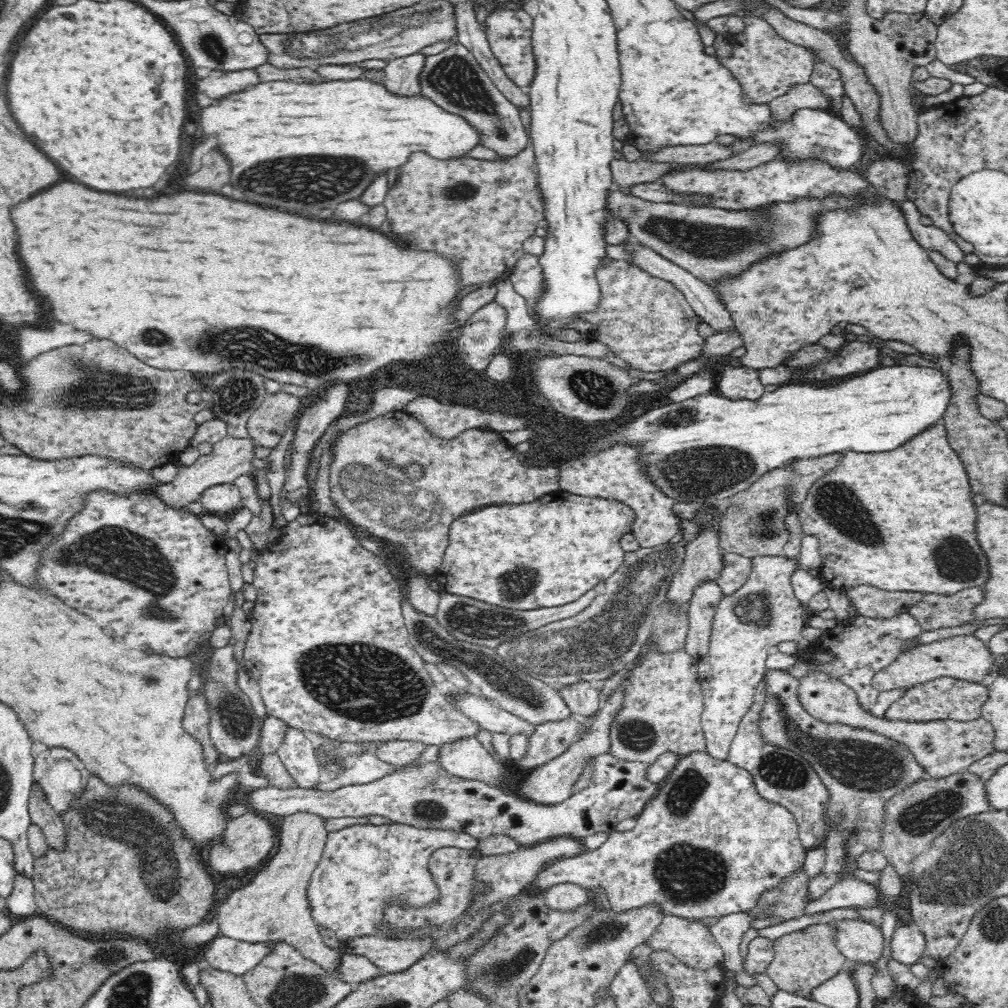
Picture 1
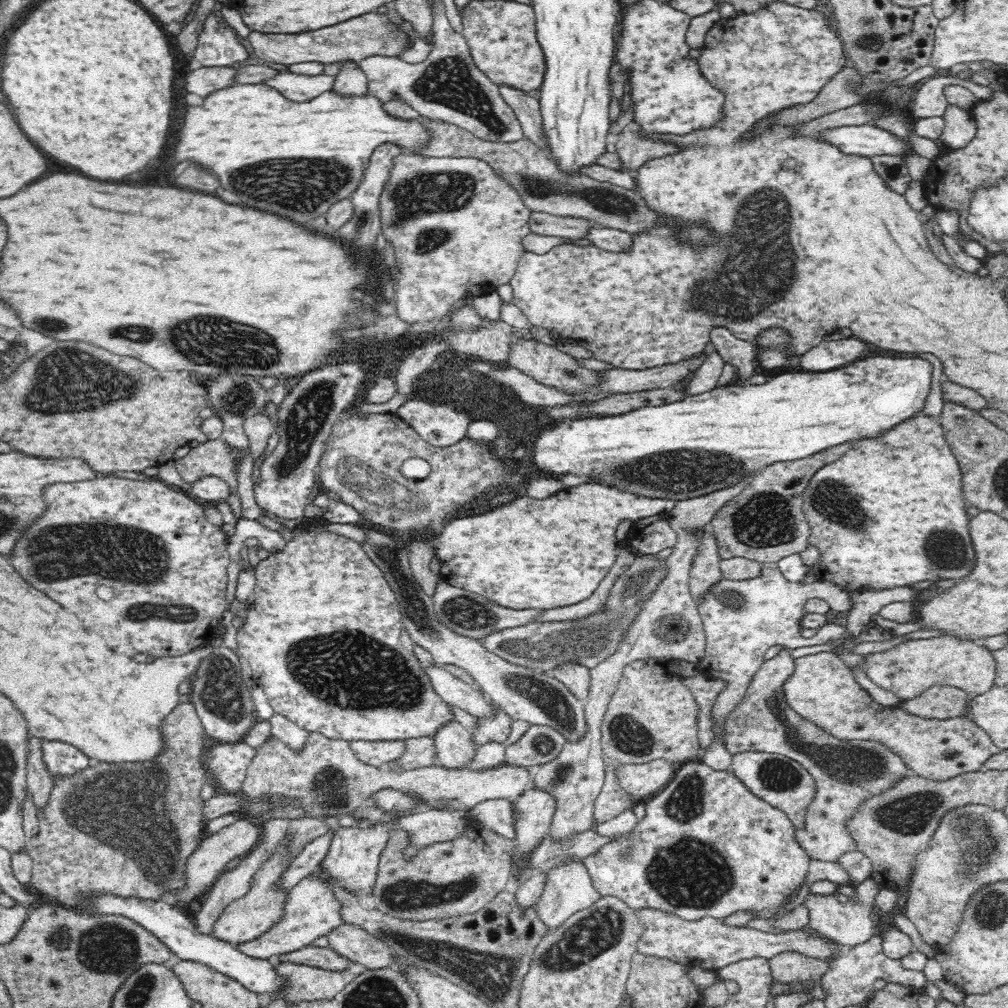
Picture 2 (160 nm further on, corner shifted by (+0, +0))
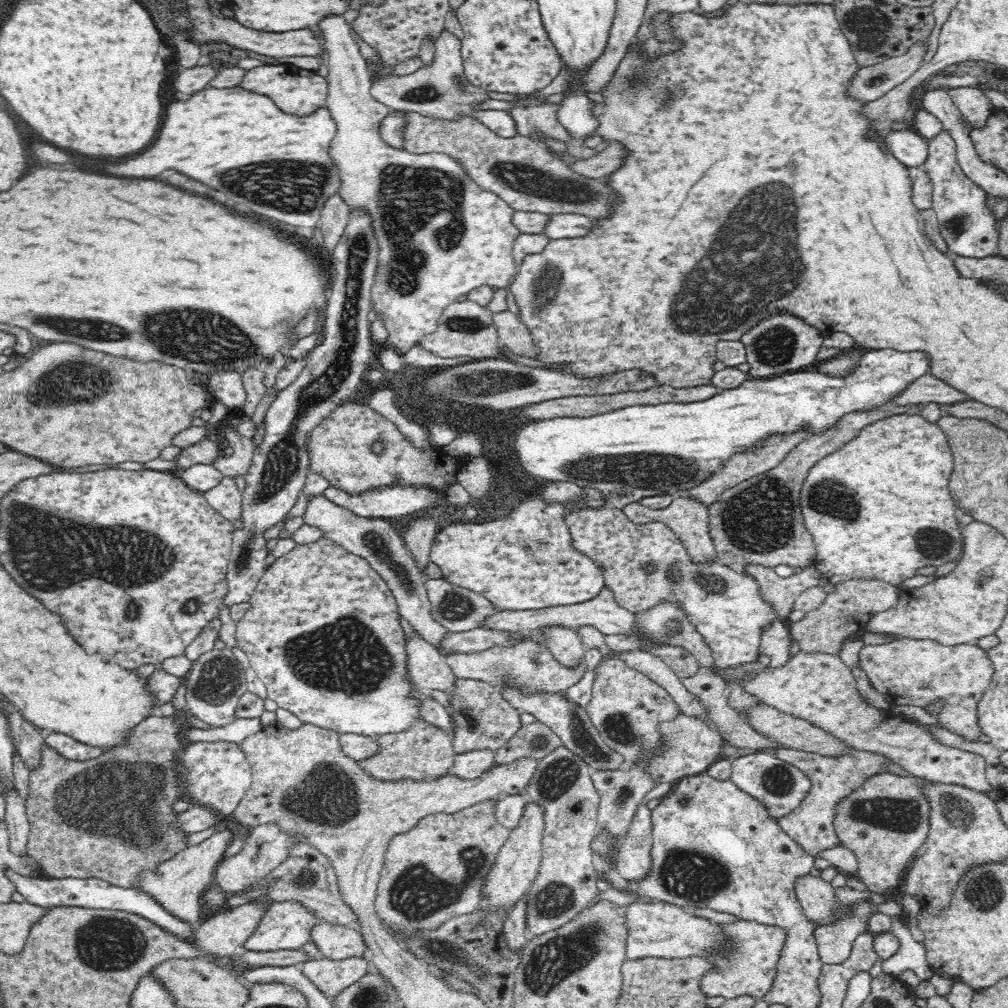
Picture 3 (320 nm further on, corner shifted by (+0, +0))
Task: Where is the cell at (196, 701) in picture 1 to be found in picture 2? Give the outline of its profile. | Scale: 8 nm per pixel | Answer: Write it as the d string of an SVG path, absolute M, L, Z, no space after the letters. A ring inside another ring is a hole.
M191 702L180 703L170 714L164 716L160 722L160 739L162 739L162 747L164 750L158 752L159 756L153 760L144 763L126 762L120 763L102 763L94 762L86 768L82 768L68 776L59 776L54 774L52 779L52 790L50 790L50 800L48 804L44 804L42 808L37 808L38 831L35 836L27 839L27 852L32 857L32 878L30 878L30 886L34 891L39 892L48 898L51 904L60 904L67 908L74 910L83 910L83 908L73 908L76 901L71 900L72 894L80 894L80 892L101 892L101 894L116 894L118 896L139 896L150 900L169 899L171 897L170 890L180 888L186 884L186 875L184 875L184 868L186 868L186 859L196 847L202 842L202 832L205 824L202 822L202 806L204 801L200 799L200 789L202 786L210 782L208 772L204 769L203 756L204 748L208 748L207 731Z

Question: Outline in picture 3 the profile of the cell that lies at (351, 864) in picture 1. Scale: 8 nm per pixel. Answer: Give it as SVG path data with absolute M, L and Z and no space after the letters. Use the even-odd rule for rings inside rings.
M286 901L270 903L262 918L260 918L256 930L243 946L248 950L258 952L279 952L283 950L302 949L302 946L304 946L306 942L310 942L310 928L318 922L321 921L314 917L314 913L308 911L306 907L302 907L298 902Z

